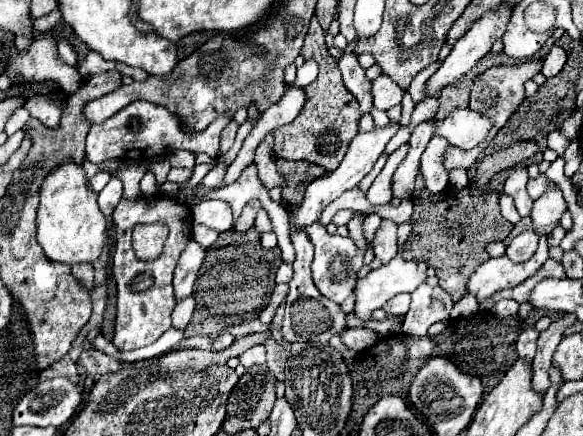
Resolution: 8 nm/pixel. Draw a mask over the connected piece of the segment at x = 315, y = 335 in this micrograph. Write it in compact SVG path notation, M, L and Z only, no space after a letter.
M291 229L291 243L295 245L295 261L293 269L295 275L289 283L289 295L285 305L285 319L283 319L283 339L289 343L295 341L315 341L315 343L327 343L331 335L339 335L345 329L345 313L339 309L337 303L323 297L313 281L311 281L311 259L313 259L313 245L305 231Z

